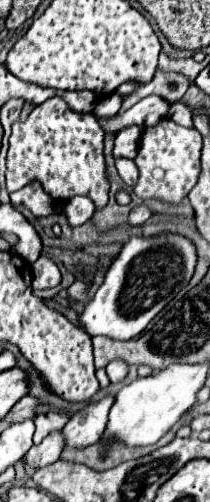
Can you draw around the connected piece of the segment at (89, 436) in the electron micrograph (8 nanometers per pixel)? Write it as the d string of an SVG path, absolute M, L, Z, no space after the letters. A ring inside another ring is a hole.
M106 394L102 400L92 402L84 410L76 412L64 426L66 446L86 448L90 444L96 444L106 430L108 412L112 404L114 404L114 394Z

